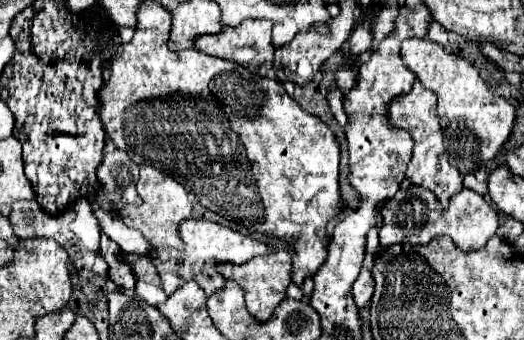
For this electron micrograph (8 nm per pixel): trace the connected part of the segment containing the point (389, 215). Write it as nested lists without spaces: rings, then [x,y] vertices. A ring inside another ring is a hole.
[[[411,185],[409,189],[399,189],[395,197],[391,197],[381,209],[383,225],[379,229],[381,247],[389,247],[393,243],[409,243],[409,245],[427,245],[431,239],[439,235],[449,235],[453,243],[463,251],[473,251],[485,247],[485,243],[495,235],[499,227],[497,211],[475,191],[461,189],[449,209],[443,209],[433,191],[423,189],[419,185]]]

